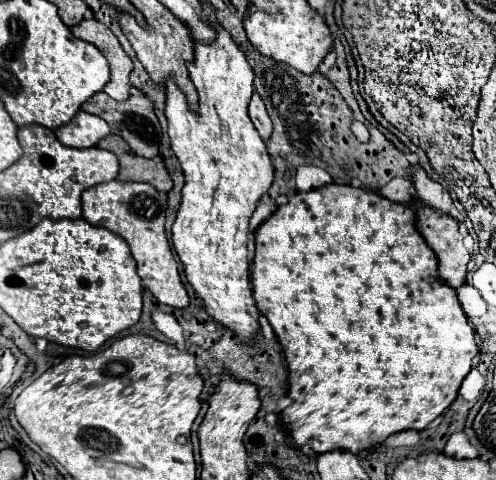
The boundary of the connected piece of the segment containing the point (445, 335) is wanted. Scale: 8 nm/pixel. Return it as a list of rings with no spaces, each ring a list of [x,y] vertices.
[[[325,184],[321,188],[313,188],[309,192],[297,192],[289,196],[289,202],[279,206],[257,230],[255,230],[255,256],[251,266],[251,286],[257,310],[269,320],[273,332],[285,352],[289,366],[289,396],[293,404],[283,410],[283,422],[289,424],[295,446],[309,444],[317,454],[327,450],[349,450],[357,454],[377,442],[383,442],[387,436],[401,430],[423,430],[431,424],[455,398],[457,390],[471,370],[471,360],[477,354],[477,344],[473,330],[467,322],[467,316],[457,300],[453,288],[447,288],[439,280],[435,268],[435,254],[427,248],[427,242],[417,232],[415,224],[417,216],[413,208],[391,202],[377,192],[355,188],[351,184]]]

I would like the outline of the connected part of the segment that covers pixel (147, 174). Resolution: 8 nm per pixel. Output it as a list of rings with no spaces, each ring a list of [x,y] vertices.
[[[109,134],[107,138],[97,142],[99,148],[109,150],[117,156],[119,160],[119,180],[131,180],[131,182],[149,182],[151,186],[155,186],[161,192],[169,192],[173,182],[169,178],[169,172],[165,170],[163,162],[159,160],[149,160],[143,156],[137,156],[131,152],[131,148],[127,148],[127,144],[123,142],[123,138]]]

